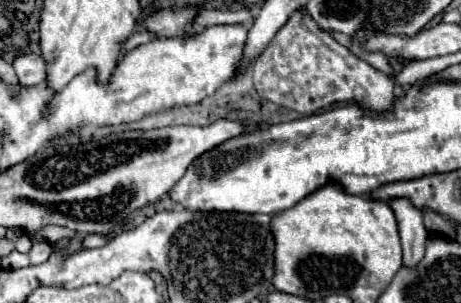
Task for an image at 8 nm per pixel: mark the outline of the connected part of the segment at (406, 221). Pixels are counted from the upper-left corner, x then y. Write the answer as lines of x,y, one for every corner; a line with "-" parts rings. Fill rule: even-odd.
393,199
389,201
389,207
393,209
399,223
399,235
403,245
403,265
417,267
423,259
423,251
429,239
429,233
423,225
423,213
417,207
413,207
407,199

